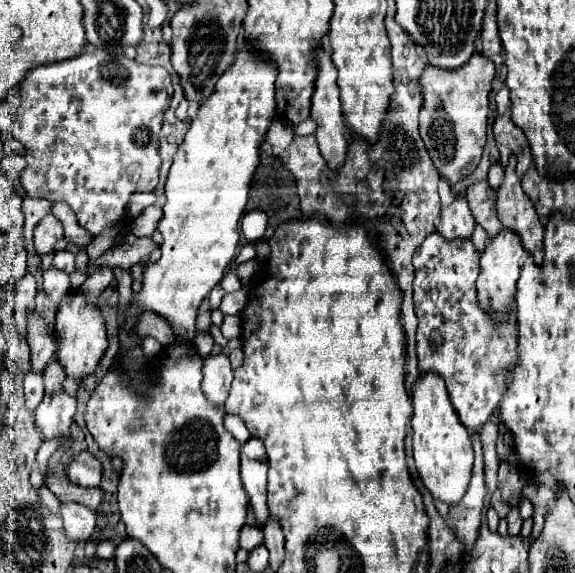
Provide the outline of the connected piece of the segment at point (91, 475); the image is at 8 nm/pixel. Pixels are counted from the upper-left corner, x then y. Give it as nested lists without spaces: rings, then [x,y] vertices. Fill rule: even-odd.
[[[88,451],[78,453],[68,463],[68,479],[82,487],[100,487],[102,467]]]

